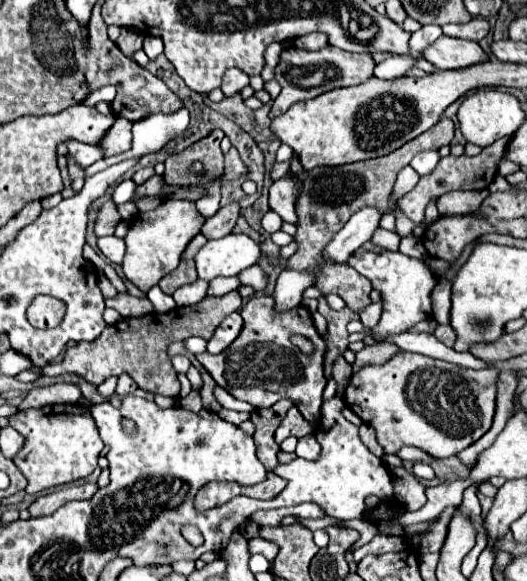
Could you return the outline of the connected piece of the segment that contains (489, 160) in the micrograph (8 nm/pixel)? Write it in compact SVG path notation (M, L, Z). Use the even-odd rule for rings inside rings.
M505 136L505 138L499 138L497 142L493 142L491 146L483 148L481 154L469 158L469 156L445 156L441 158L441 162L437 164L437 168L427 174L427 176L421 176L419 184L407 192L403 198L399 198L399 210L409 218L413 220L415 224L421 224L423 222L423 216L425 216L425 208L431 200L443 196L445 192L451 192L451 190L485 190L497 176L497 170L499 170L499 162L503 160L505 156L505 148L509 144L511 136Z

